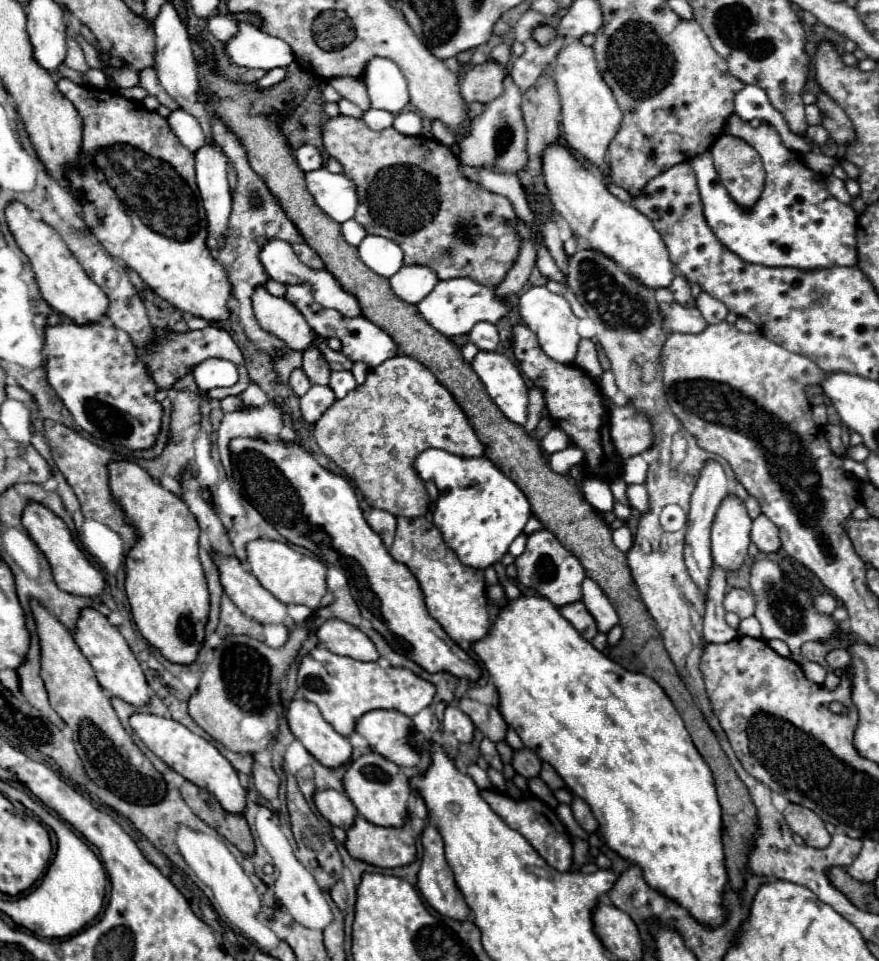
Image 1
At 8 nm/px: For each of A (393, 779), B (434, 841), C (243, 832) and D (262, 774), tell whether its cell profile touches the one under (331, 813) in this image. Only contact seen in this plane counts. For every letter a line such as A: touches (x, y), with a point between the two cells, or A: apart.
A: touches (351, 801)
B: apart
C: apart
D: apart

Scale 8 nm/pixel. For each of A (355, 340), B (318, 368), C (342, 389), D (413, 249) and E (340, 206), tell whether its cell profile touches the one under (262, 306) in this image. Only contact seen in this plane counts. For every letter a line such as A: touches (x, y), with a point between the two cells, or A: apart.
A: touches (305, 319)
B: touches (321, 354)
C: touches (341, 370)
D: apart
E: apart

